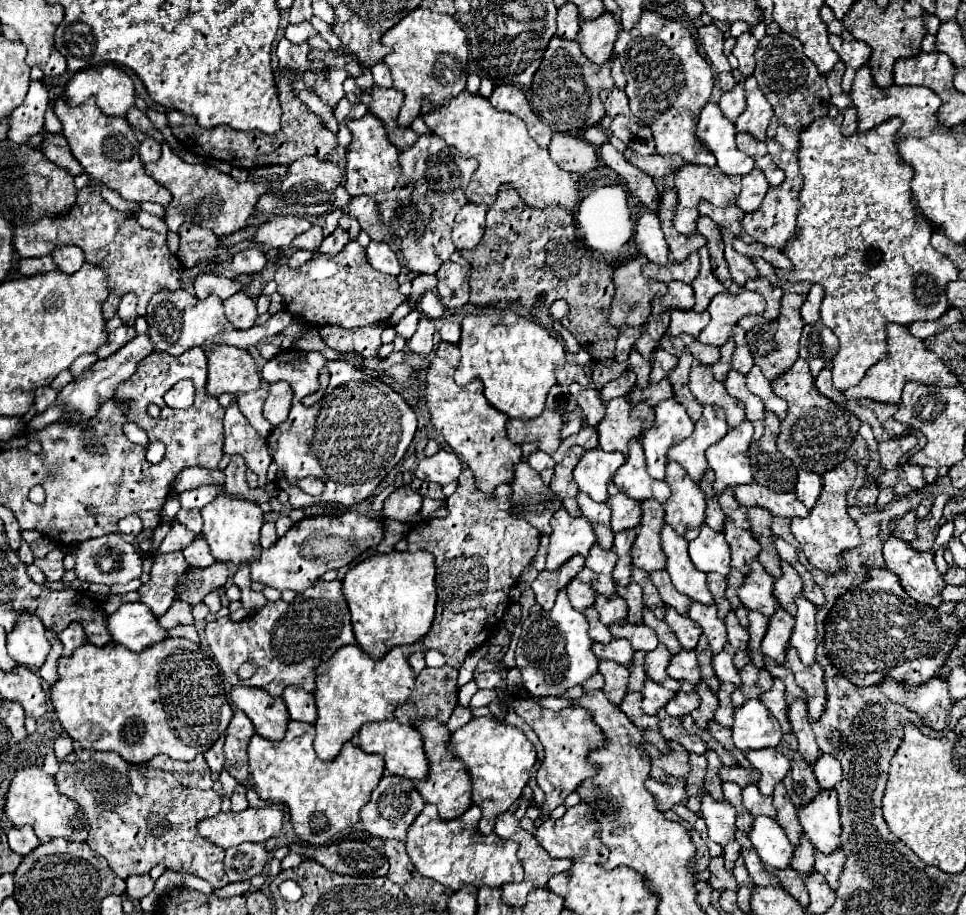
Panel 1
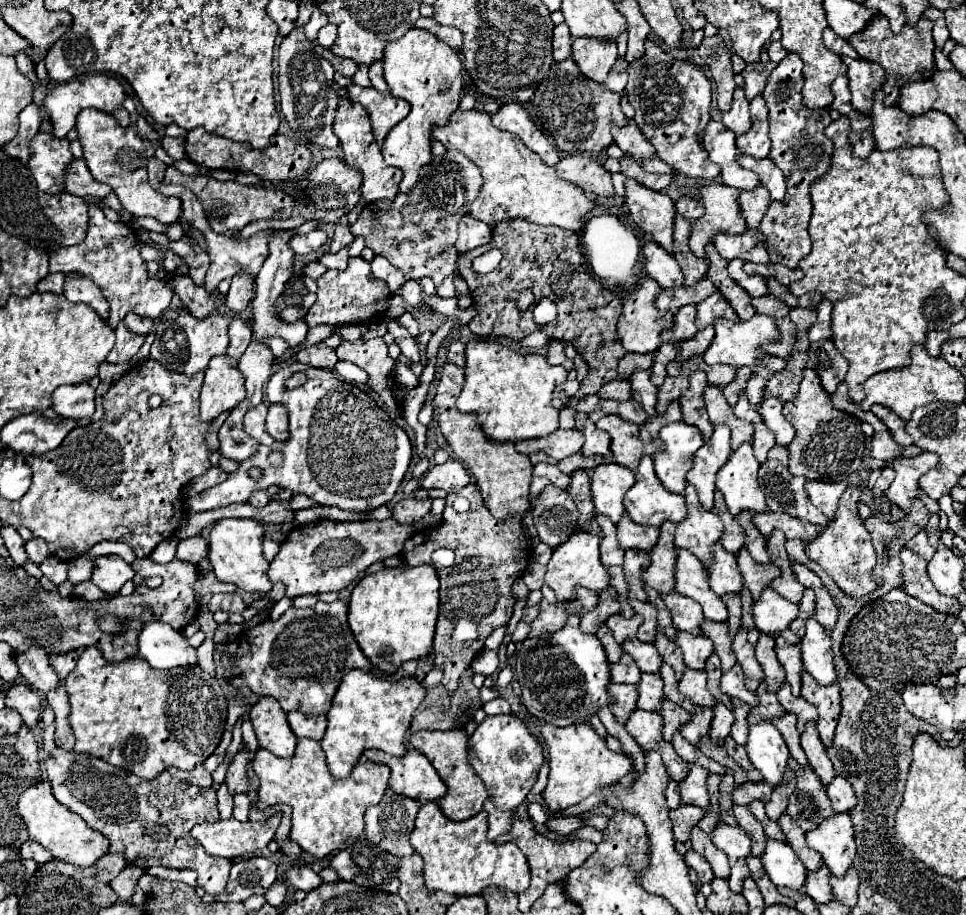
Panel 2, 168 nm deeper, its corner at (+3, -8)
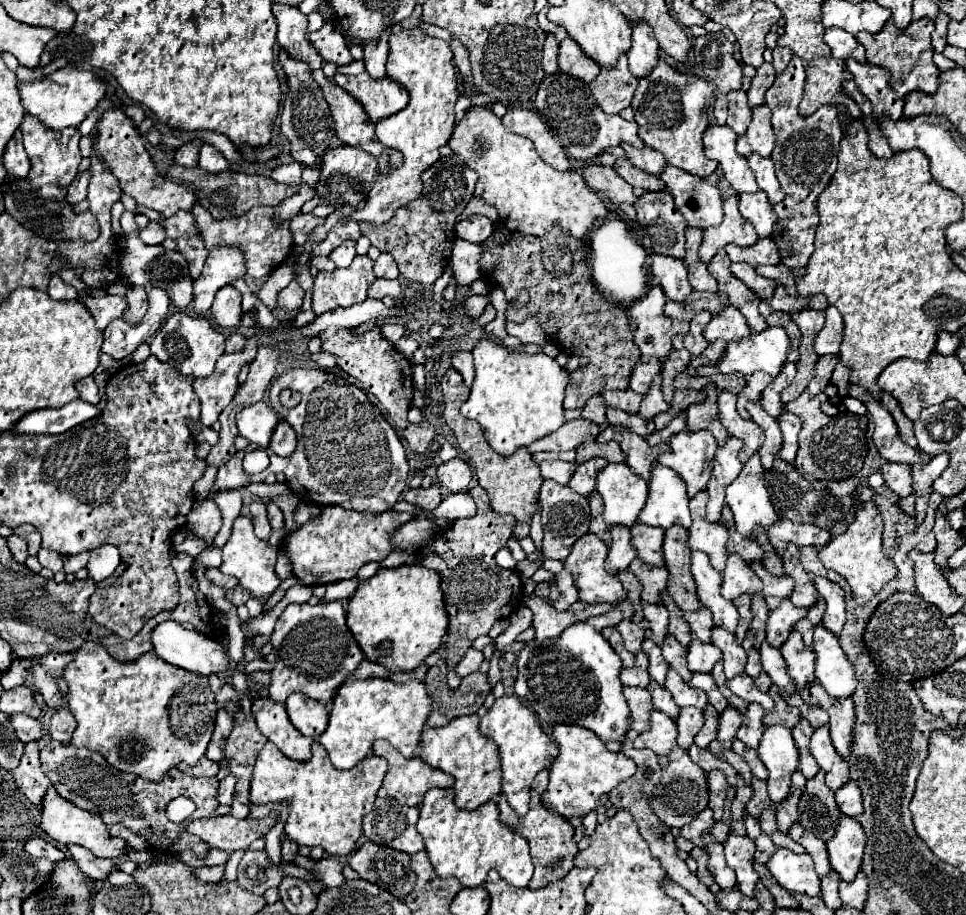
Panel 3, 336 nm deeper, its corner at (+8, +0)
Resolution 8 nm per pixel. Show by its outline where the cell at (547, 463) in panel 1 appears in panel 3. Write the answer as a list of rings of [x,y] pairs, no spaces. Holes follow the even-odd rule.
[[[542,461],[540,463],[540,471],[544,479],[554,479],[560,485],[568,485],[572,473],[574,473],[574,463],[566,463],[566,461]]]

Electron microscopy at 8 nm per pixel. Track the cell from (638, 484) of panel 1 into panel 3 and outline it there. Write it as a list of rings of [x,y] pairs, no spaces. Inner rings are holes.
[[[654,461],[648,481],[648,499],[638,513],[638,521],[662,529],[668,529],[668,525],[682,525],[688,529],[688,525],[692,525],[688,501],[684,481],[680,481],[672,469]]]

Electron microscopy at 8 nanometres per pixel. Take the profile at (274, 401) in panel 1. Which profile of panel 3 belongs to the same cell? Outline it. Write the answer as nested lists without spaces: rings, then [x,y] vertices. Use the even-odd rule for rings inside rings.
[[[278,421],[276,429],[272,431],[270,449],[272,449],[276,455],[280,455],[280,457],[288,457],[288,455],[296,449],[294,429],[292,429],[286,421]]]

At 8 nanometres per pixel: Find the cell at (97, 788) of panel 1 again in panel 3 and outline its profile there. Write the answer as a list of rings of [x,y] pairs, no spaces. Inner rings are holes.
[[[50,741],[40,751],[40,763],[52,785],[56,787],[58,795],[66,801],[98,815],[108,827],[112,823],[122,823],[132,833],[142,835],[148,843],[148,851],[152,855],[180,855],[182,851],[192,851],[198,859],[204,859],[210,851],[210,845],[204,843],[200,837],[190,835],[186,831],[188,821],[200,817],[212,817],[218,809],[218,779],[196,779],[190,775],[180,773],[178,769],[170,769],[160,781],[146,781],[132,773],[124,773],[114,769],[100,753],[90,749],[78,749],[70,743]],[[174,797],[190,797],[196,803],[196,811],[188,821],[172,823],[166,817],[166,805]]]

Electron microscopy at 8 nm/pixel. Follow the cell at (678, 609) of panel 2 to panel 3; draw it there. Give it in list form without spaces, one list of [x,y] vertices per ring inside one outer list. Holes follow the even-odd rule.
[[[700,607],[696,611],[682,611],[684,621],[690,625],[692,635],[704,643],[710,641],[710,629],[712,629],[712,613],[708,607]]]

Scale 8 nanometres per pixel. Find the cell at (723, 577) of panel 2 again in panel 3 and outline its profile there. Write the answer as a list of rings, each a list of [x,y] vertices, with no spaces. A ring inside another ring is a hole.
[[[732,553],[726,561],[726,569],[722,573],[722,587],[720,587],[724,599],[732,601],[738,595],[746,593],[760,593],[760,579],[750,569],[750,565],[736,553]]]

